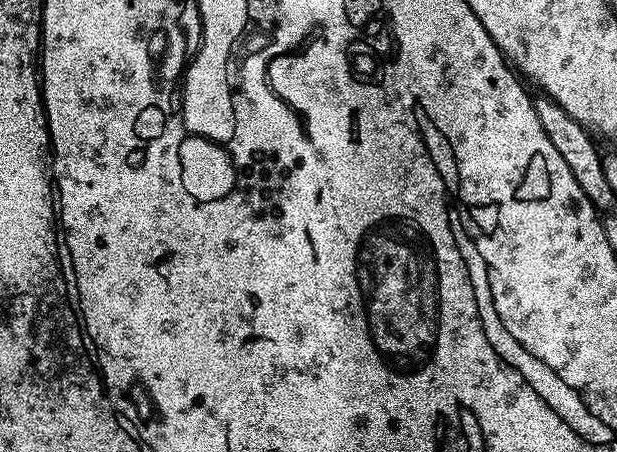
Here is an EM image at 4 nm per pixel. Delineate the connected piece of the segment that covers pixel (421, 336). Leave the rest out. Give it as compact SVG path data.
M378 213L378 217L382 217L382 229L366 241L366 253L362 253L362 285L366 285L368 312L374 325L370 335L395 366L420 367L426 357L438 357L438 341L442 341L442 261L438 261L438 245L426 233L426 225L410 213Z

